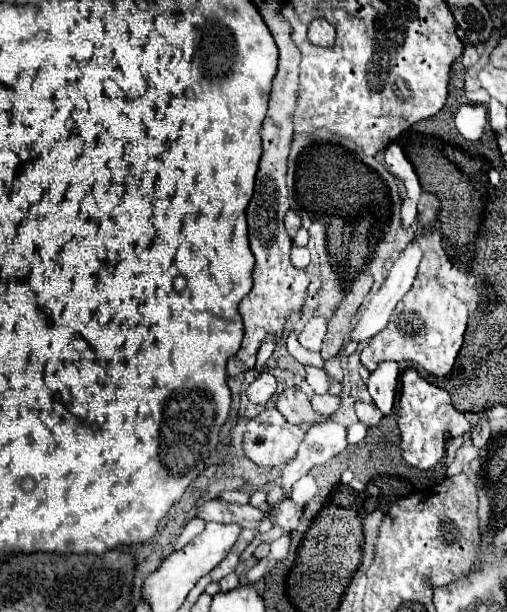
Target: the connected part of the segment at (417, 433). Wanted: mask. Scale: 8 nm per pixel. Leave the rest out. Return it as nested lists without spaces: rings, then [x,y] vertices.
[[[407,369],[401,375],[401,397],[399,397],[399,429],[401,429],[401,455],[403,459],[419,469],[429,469],[445,455],[445,433],[465,433],[465,413],[451,405],[451,397],[445,389],[439,389],[425,381],[415,369]]]

